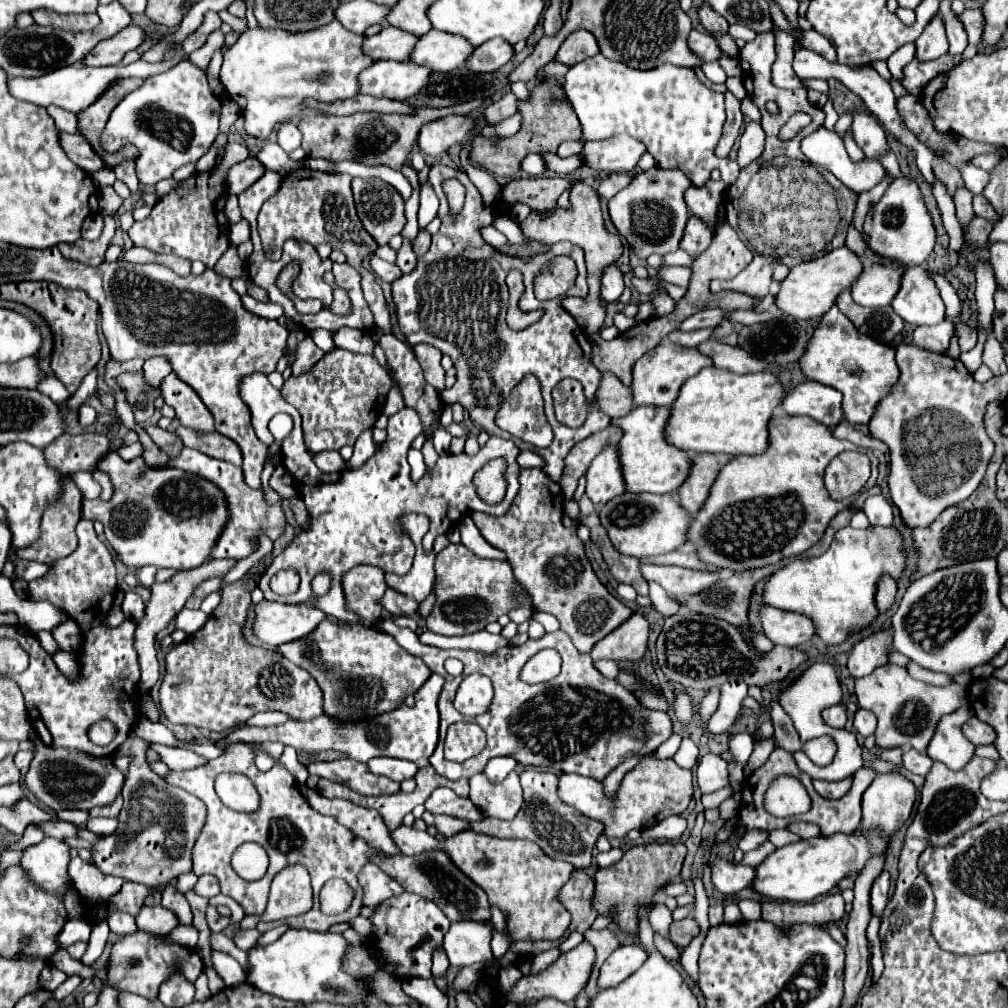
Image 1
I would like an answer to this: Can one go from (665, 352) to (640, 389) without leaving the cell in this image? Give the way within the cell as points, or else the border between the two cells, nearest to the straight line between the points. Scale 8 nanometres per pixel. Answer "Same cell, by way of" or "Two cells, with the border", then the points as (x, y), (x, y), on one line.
Same cell, by way of (656, 372)

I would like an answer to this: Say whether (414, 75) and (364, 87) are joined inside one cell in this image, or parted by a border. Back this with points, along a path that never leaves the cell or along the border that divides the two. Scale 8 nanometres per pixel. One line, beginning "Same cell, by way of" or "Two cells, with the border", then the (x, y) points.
Same cell, by way of (389, 82)

